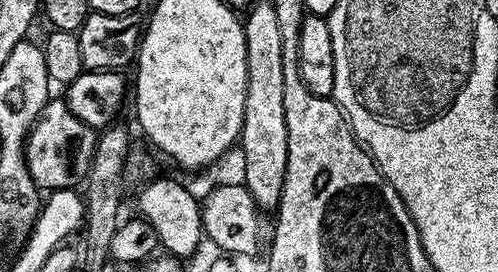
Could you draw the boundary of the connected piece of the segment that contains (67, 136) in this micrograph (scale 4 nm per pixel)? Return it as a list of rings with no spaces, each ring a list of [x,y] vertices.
[[[52,97],[28,134],[26,152],[29,172],[37,188],[72,189],[83,180],[95,157],[97,132],[71,112],[63,98]]]

